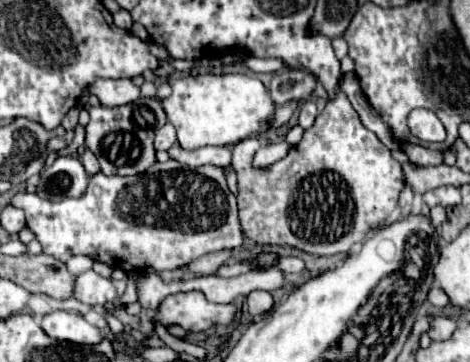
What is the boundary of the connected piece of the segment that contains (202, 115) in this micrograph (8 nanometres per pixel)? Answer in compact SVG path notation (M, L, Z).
M243 73L181 77L173 83L173 93L161 103L169 123L177 129L177 139L183 149L197 149L205 145L235 145L251 135L257 135L261 119L269 119L275 107L265 85L257 77Z

